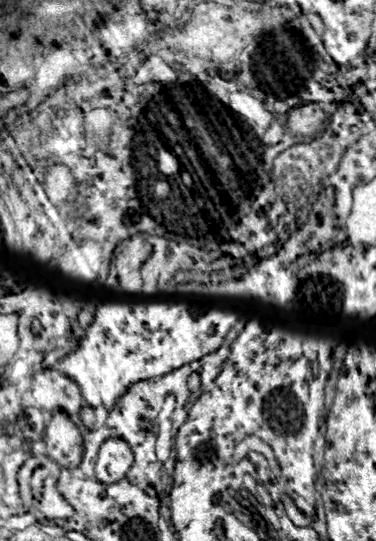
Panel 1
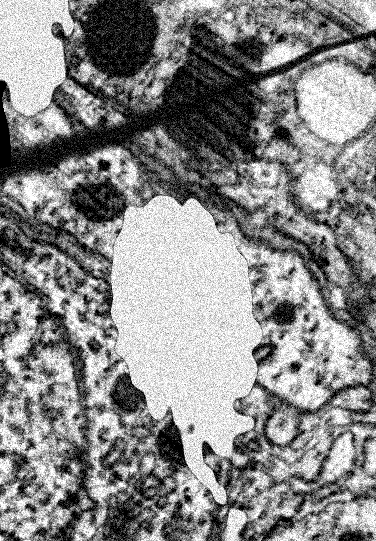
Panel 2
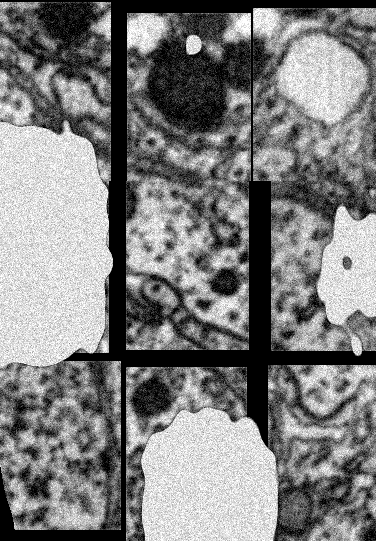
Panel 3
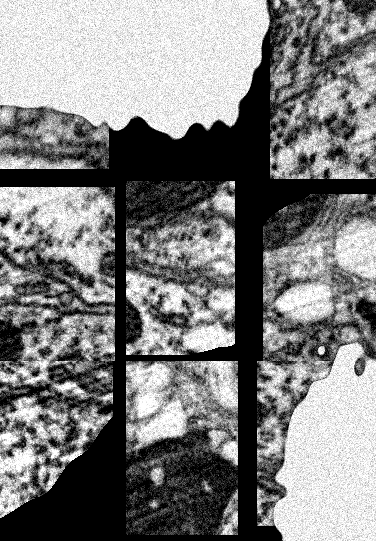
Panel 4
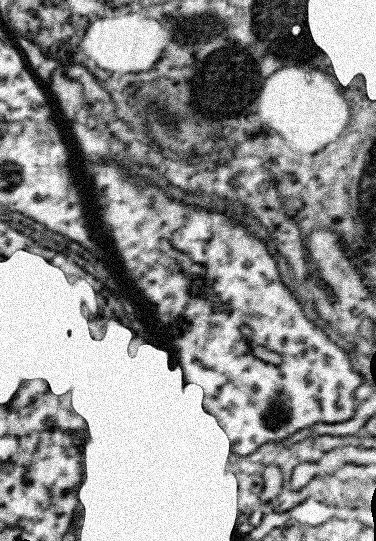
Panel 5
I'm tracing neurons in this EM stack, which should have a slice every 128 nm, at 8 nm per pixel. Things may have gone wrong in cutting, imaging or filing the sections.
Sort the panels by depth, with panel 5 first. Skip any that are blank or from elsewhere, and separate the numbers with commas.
5, 3, 2, 4, 1

